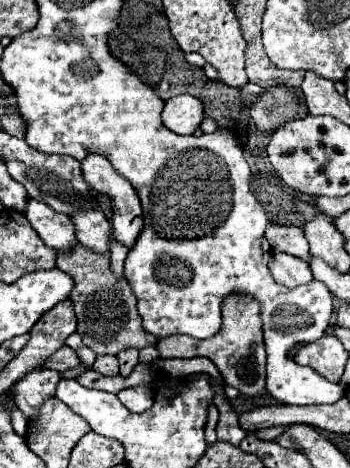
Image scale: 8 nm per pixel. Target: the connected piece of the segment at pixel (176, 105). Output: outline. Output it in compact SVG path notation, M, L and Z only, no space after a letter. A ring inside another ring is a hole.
M184 93L168 99L164 103L162 121L164 127L178 135L192 135L204 119L204 107L200 99Z

